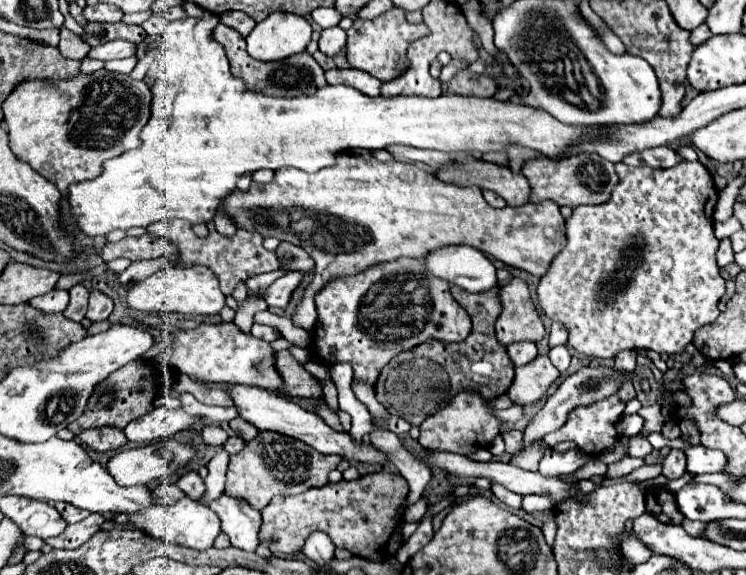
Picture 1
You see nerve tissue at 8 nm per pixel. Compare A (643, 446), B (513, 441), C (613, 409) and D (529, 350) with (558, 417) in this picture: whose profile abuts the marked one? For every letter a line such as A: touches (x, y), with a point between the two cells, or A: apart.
A: apart
B: touches (521, 440)
C: touches (582, 405)
D: apart

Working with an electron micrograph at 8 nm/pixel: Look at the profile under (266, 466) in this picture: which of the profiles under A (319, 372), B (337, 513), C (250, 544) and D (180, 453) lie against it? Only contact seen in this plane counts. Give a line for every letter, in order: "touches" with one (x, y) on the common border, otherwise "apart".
A: apart
B: touches (293, 495)
C: touches (242, 499)
D: apart

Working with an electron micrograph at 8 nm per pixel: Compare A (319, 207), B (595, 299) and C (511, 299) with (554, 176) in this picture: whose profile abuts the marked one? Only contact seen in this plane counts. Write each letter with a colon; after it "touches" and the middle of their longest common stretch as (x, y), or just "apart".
A: touches (546, 199)
B: touches (610, 193)
C: apart

